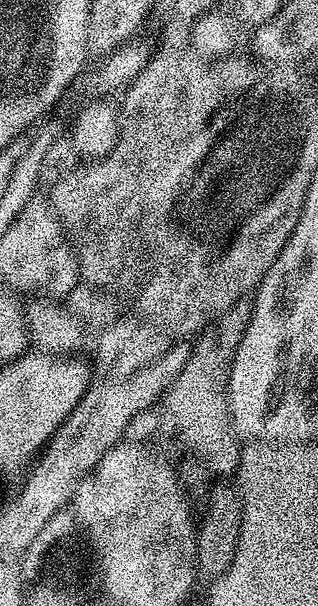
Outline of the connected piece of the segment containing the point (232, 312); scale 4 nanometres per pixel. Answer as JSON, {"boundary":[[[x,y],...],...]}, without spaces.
{"boundary":[[[251,296],[238,299],[238,303],[231,305],[221,317],[214,319],[198,334],[192,345],[190,359],[186,359],[186,367],[182,367],[178,379],[174,379],[174,383],[168,388],[166,394],[166,408],[174,419],[179,440],[185,450],[191,456],[202,459],[202,463],[206,463],[208,470],[220,479],[231,478],[240,466],[242,441],[237,437],[236,428],[232,425],[232,416],[228,406],[228,380],[232,370],[232,360],[242,343],[242,335],[246,335],[246,327],[250,327],[253,304]]]}

